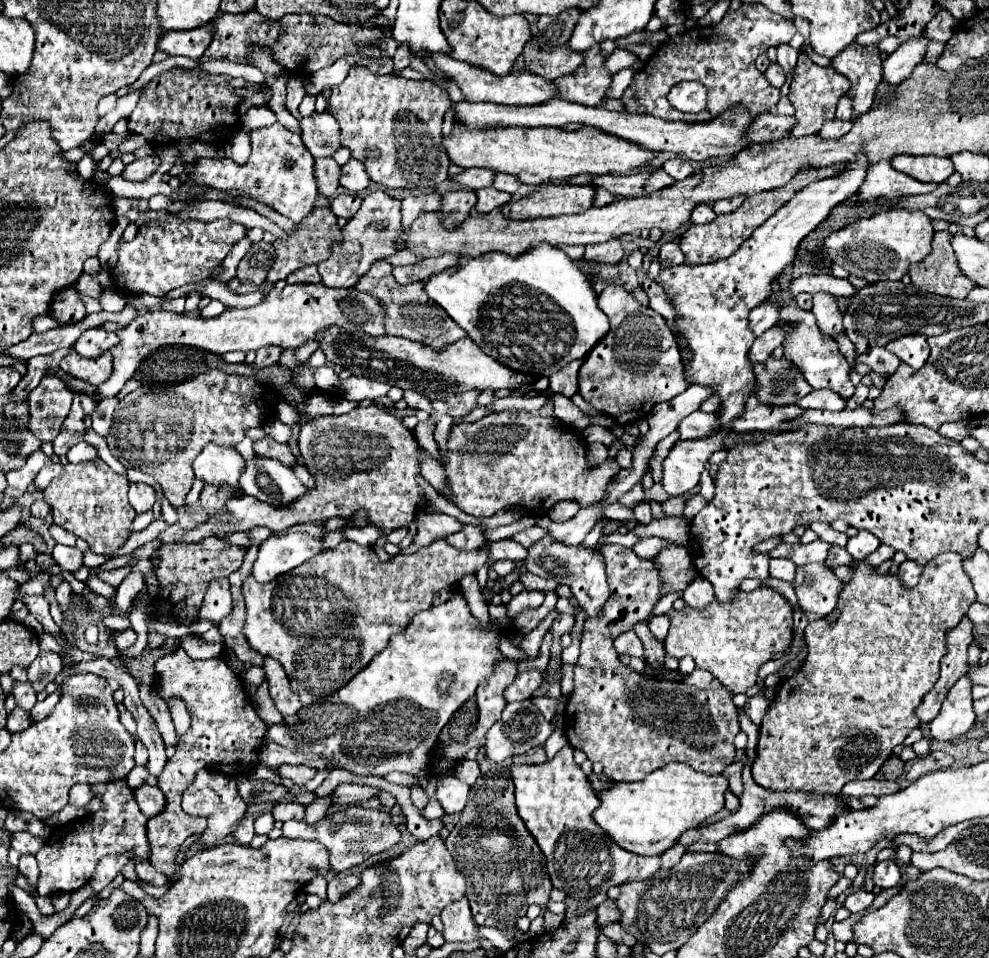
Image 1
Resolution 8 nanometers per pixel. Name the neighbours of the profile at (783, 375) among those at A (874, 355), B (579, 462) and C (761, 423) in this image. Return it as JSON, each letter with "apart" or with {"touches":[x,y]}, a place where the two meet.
{"A":"apart","B":"apart","C":{"touches":[771,403]}}

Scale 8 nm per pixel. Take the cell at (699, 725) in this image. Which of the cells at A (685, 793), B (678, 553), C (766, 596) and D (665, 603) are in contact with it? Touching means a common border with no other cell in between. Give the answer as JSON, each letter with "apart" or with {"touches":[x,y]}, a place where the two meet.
{"A":{"touches":[666,764]},"B":{"touches":[659,575]},"C":{"touches":[727,689]},"D":{"touches":[653,608]}}

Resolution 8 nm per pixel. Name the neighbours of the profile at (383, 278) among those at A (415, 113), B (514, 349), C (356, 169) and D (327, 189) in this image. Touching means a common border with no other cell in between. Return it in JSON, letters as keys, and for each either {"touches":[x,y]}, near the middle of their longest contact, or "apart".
{"A":"apart","B":{"touches":[444,311]},"C":"apart","D":"apart"}

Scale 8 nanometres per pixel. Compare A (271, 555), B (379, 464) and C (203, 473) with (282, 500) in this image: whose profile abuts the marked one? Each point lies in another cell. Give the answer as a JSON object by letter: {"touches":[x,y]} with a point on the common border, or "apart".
{"A":"apart","B":{"touches":[271,504]},"C":{"touches":[240,476]}}

